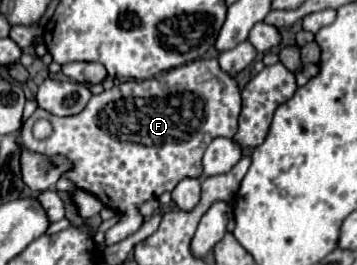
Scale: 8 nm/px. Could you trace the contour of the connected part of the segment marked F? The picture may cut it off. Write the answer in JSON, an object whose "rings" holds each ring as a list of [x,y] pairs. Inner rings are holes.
{"rings":[[[211,57],[211,59],[197,59],[183,67],[175,67],[165,75],[147,81],[125,81],[109,91],[103,91],[101,95],[93,95],[85,111],[73,117],[55,117],[43,109],[37,109],[23,123],[21,141],[27,149],[35,153],[69,157],[75,167],[65,177],[69,177],[79,189],[93,193],[105,207],[123,213],[123,219],[105,233],[105,245],[109,247],[127,239],[141,227],[143,217],[139,215],[139,205],[143,205],[149,199],[157,199],[165,191],[173,191],[179,179],[203,177],[201,157],[207,145],[217,137],[233,137],[237,131],[239,113],[241,113],[241,91],[237,87],[237,81],[219,67],[219,61],[215,57]],[[37,117],[51,121],[53,125],[51,137],[41,141],[33,137],[31,129]]]}

